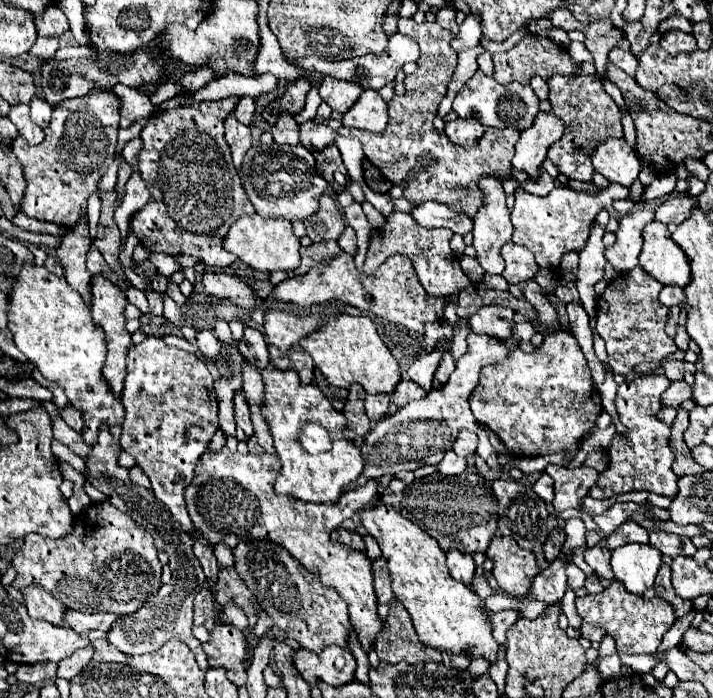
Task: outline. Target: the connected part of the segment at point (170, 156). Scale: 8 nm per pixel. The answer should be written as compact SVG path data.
M238 97L200 101L148 117L140 133L144 145L138 155L138 171L150 191L150 201L130 221L148 251L192 255L216 269L236 261L236 255L224 251L222 241L236 219L254 213L224 139L224 121L236 103Z

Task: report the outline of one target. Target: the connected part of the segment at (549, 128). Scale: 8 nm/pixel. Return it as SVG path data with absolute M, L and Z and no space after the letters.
M540 111L532 123L532 127L524 129L520 133L520 139L516 143L516 155L512 159L514 169L526 171L530 179L534 181L538 177L538 169L546 157L548 147L560 139L564 133L564 121L560 121L552 113Z

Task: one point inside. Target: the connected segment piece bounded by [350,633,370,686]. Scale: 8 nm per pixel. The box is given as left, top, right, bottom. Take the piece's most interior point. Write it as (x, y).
(362, 670)

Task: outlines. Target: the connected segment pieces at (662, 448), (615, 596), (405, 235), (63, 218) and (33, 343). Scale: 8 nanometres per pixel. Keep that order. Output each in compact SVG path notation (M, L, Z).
M636 375L632 381L618 387L615 399L620 423L628 429L626 435L616 433L606 449L610 463L598 475L598 481L590 487L592 499L608 499L628 491L650 491L674 499L678 493L678 477L672 471L674 453L670 449L670 425L660 421L656 413L662 411L660 397L670 387L670 379L664 375Z
M612 581L612 585L598 595L576 597L576 611L584 623L598 625L602 631L612 635L618 653L626 653L626 655L654 653L662 641L662 635L668 631L668 623L676 619L668 603L660 599L646 601L640 595L632 595L624 591L624 585L620 581Z
M394 211L386 217L386 225L372 233L370 247L368 247L366 261L364 261L364 273L372 275L378 269L378 265L382 265L390 255L398 253L398 255L406 255L412 261L414 273L418 275L418 279L428 295L432 295L432 297L458 295L460 291L464 291L470 285L470 279L462 271L458 257L452 253L452 249L448 245L450 237L452 237L452 231L448 231L448 229L424 231L424 229L418 229L416 223L412 223L412 217L408 213Z
M112 91L88 93L84 97L66 99L54 107L52 121L44 129L44 141L40 145L24 145L18 135L12 143L12 151L24 167L26 191L22 213L34 219L54 221L64 227L74 227L80 215L86 211L88 197L96 191L100 177L114 161L116 133L120 123L122 99Z
M28 265L16 277L10 293L12 307L8 309L8 329L14 335L16 347L34 363L40 373L62 385L68 401L82 413L82 439L88 445L98 441L100 427L120 427L124 419L122 399L110 389L102 375L106 361L106 339L100 325L94 323L88 305L64 277L52 275L46 267Z

